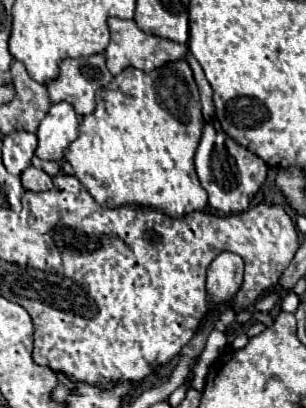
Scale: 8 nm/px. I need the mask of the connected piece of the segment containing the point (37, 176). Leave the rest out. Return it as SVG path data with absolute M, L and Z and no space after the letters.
M29 165L29 167L21 173L21 183L23 183L23 187L29 189L29 191L49 191L49 189L53 187L51 177L49 177L45 171L41 171L41 169L33 167L33 165Z

